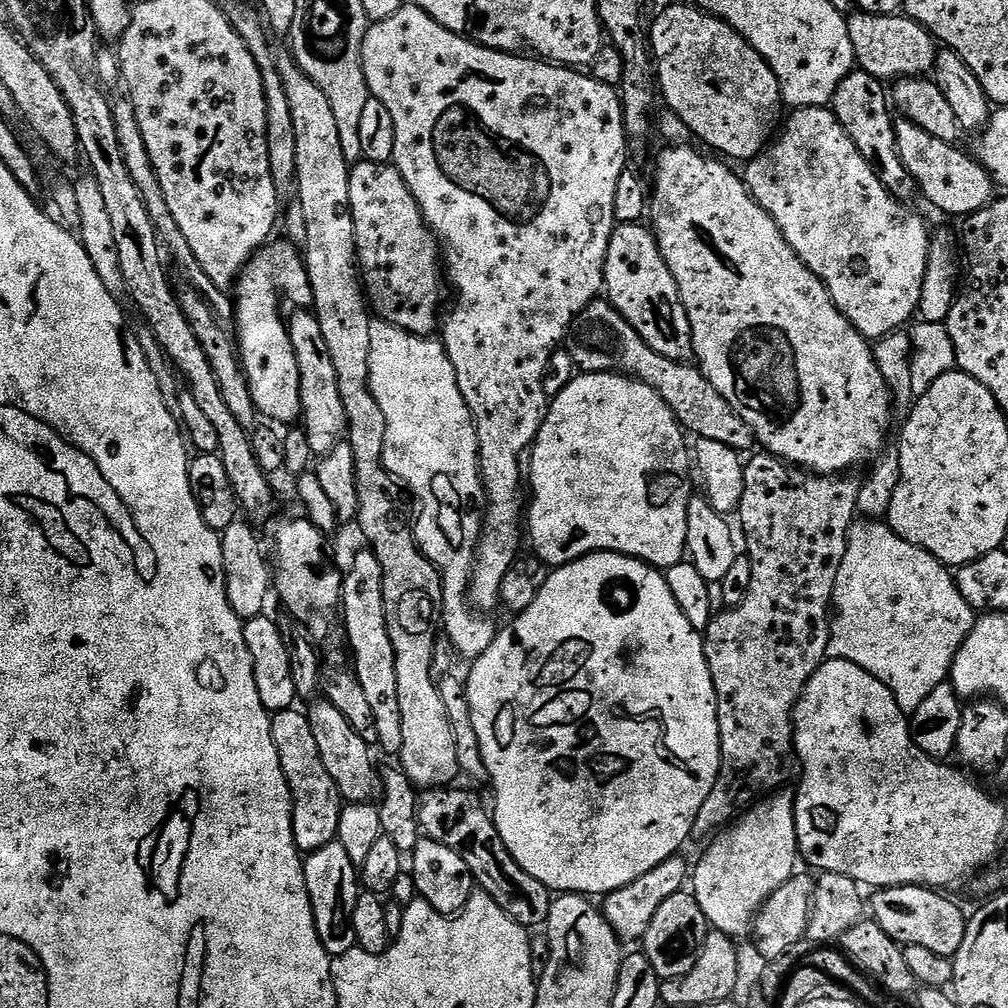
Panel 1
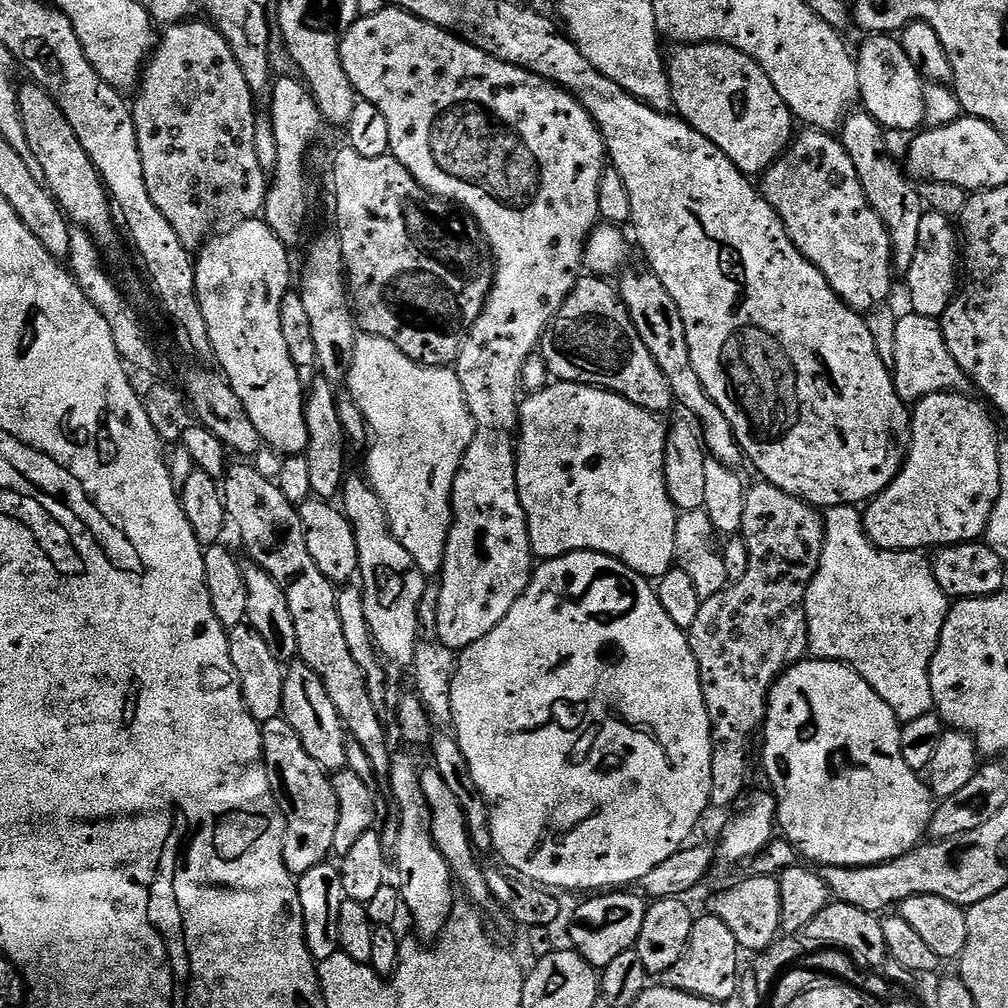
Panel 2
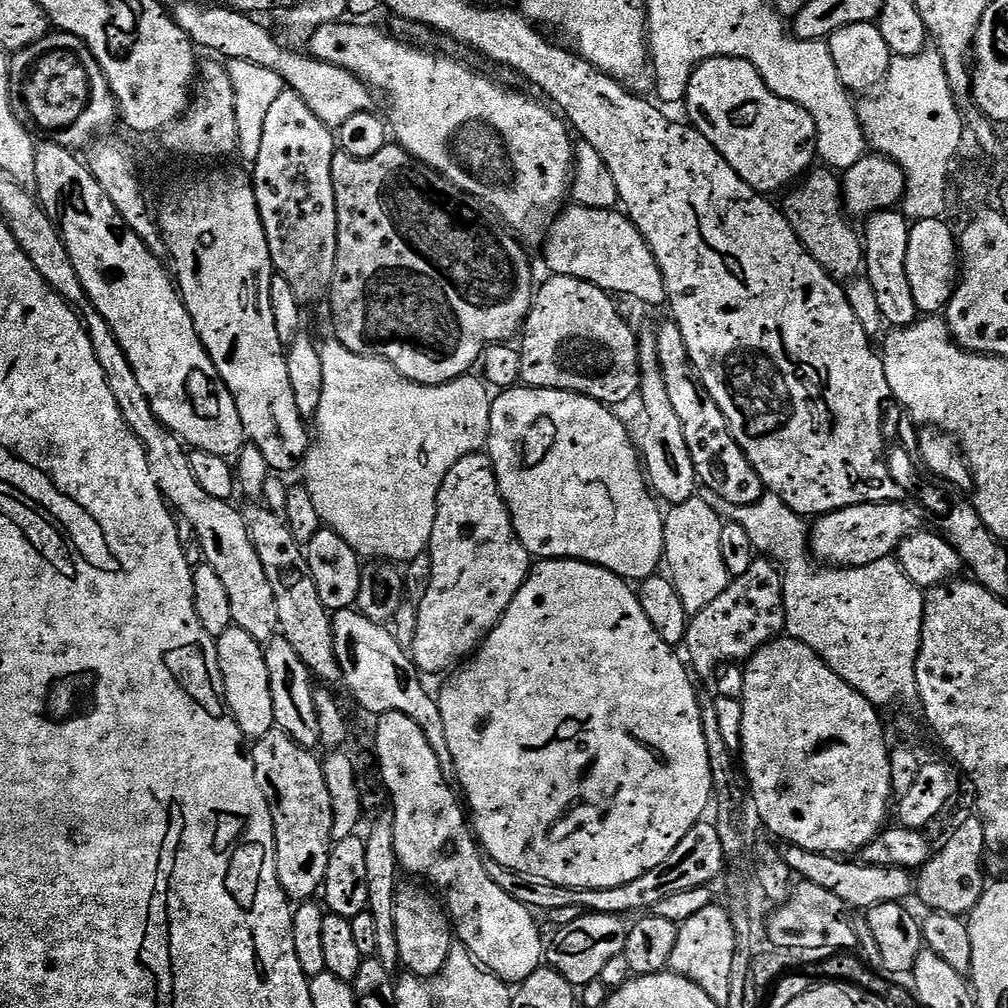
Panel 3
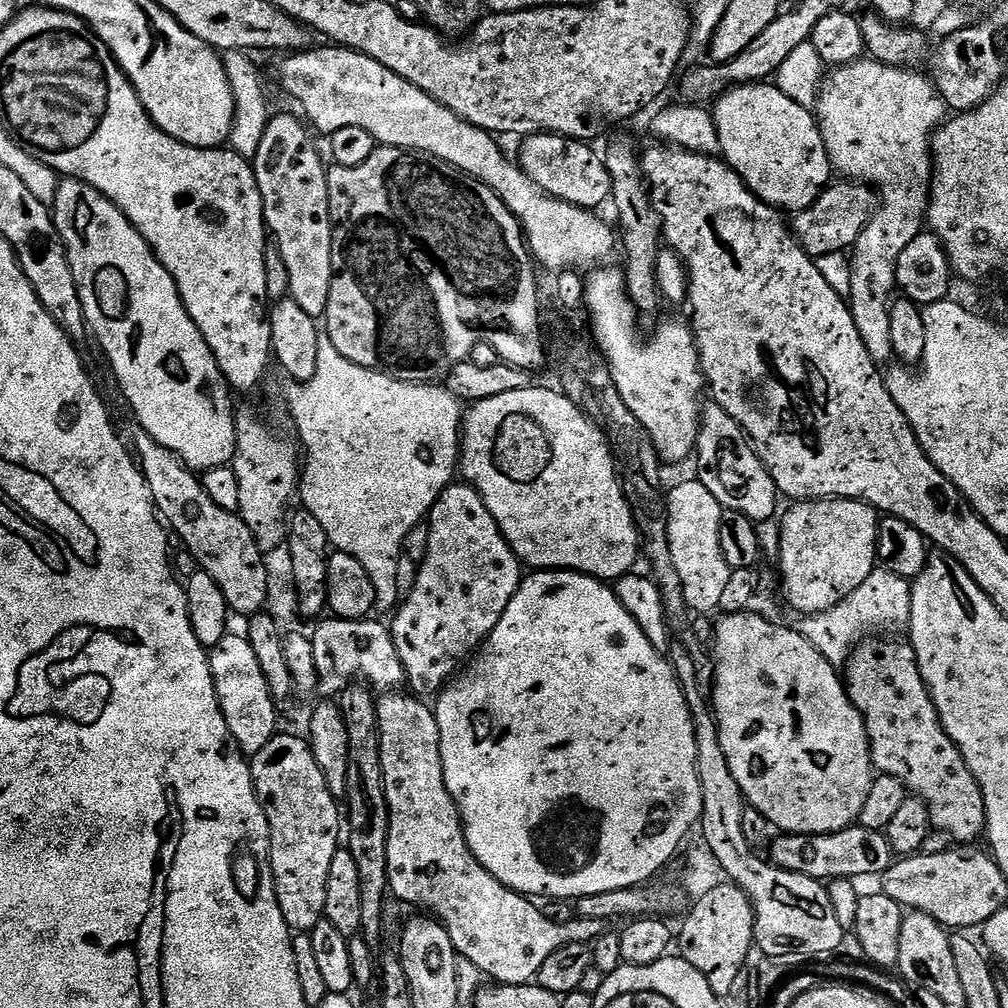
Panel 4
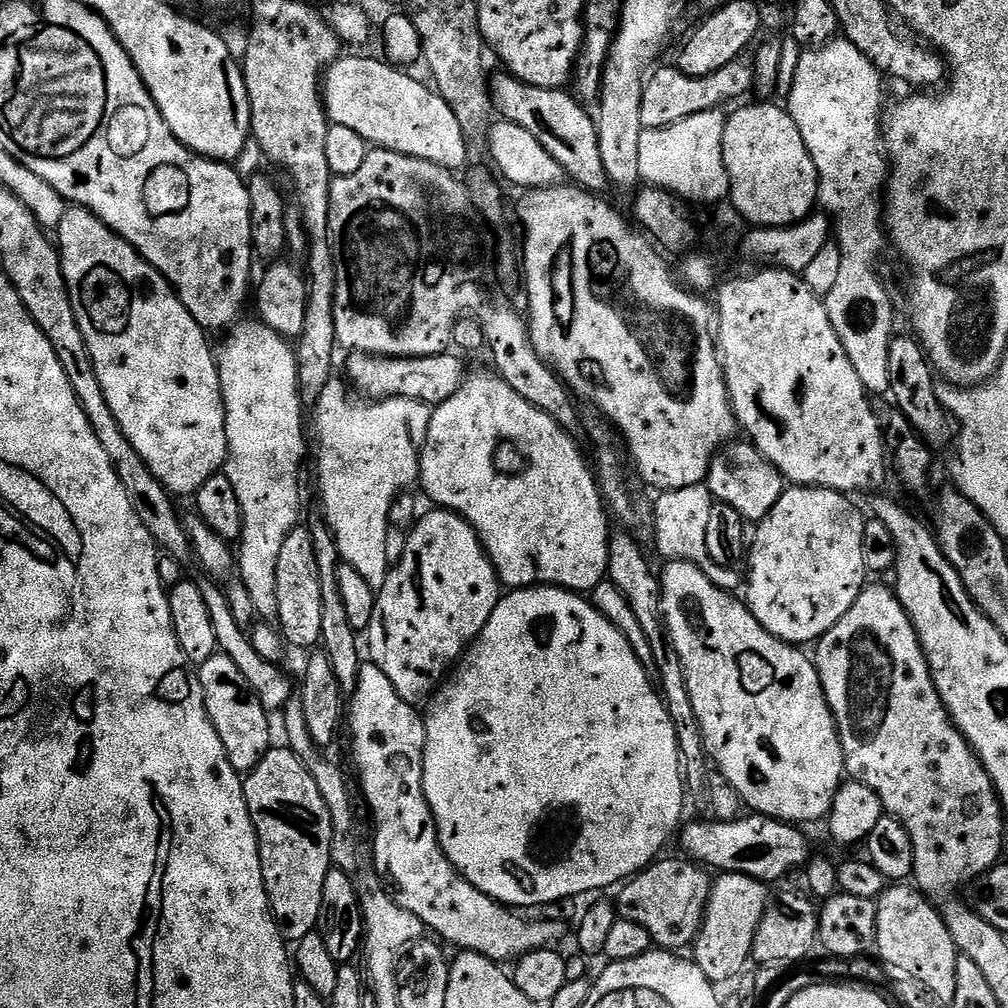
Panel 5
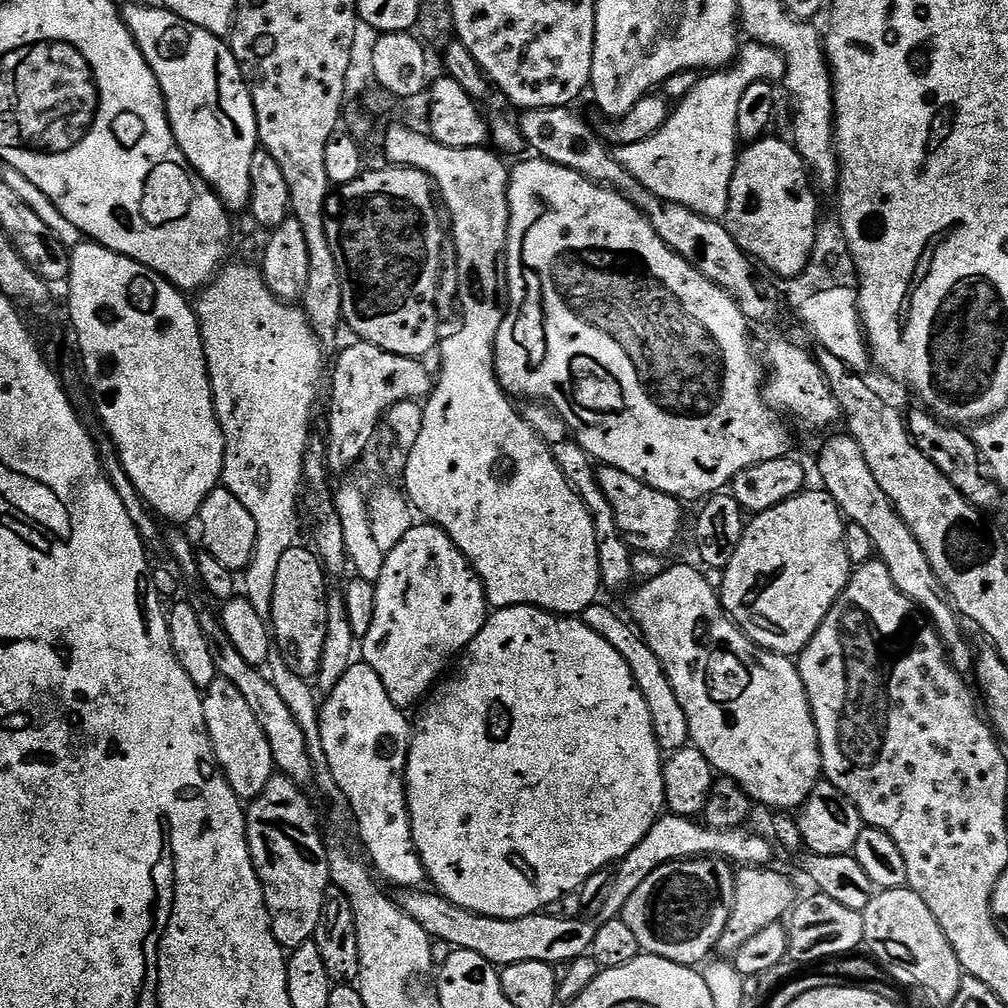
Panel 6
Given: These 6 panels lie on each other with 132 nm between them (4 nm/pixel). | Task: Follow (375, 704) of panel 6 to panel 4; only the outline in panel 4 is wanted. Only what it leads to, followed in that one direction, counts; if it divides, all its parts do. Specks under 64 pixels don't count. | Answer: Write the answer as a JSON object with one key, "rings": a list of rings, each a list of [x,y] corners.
{"rings":[[[384,694],[376,701],[376,714],[378,720],[378,730],[380,731],[380,765],[384,775],[384,793],[388,803],[388,845],[386,846],[386,858],[388,859],[388,891],[394,897],[397,896],[404,904],[413,904],[416,910],[423,910],[439,920],[441,926],[450,934],[450,942],[454,942],[457,957],[468,960],[479,970],[489,981],[500,986],[519,986],[521,984],[533,983],[542,970],[542,962],[554,954],[564,944],[588,944],[595,941],[596,923],[593,920],[575,918],[569,924],[559,924],[556,920],[551,920],[544,912],[539,912],[535,908],[533,901],[527,896],[520,896],[517,892],[511,892],[502,882],[491,876],[485,868],[472,857],[472,852],[468,849],[467,842],[464,841],[464,825],[460,823],[460,812],[456,808],[456,803],[450,798],[450,794],[444,785],[444,775],[442,774],[442,762],[440,761],[440,735],[438,734],[438,722],[435,711],[428,708],[423,699],[415,695],[398,696],[400,694]]]}

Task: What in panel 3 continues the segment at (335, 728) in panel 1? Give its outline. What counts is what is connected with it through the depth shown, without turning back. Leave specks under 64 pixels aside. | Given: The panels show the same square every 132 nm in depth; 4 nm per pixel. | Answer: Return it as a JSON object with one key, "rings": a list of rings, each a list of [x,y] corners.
{"rings":[[[279,634],[265,643],[264,657],[266,658],[266,668],[269,671],[277,727],[304,748],[315,749],[320,744],[320,731],[318,730],[317,708],[314,706],[313,694],[316,688],[312,673],[302,662],[302,658],[295,653],[294,646]]]}

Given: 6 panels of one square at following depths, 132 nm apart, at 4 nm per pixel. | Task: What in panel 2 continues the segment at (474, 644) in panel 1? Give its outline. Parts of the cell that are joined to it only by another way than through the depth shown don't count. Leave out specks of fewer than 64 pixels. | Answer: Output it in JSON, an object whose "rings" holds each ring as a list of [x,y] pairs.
{"rings":[[[360,334],[356,337],[346,388],[352,391],[349,392],[351,399],[364,413],[370,436],[372,432],[366,479],[384,504],[394,538],[398,538],[398,542],[410,550],[410,558],[414,558],[425,577],[439,577],[444,569],[448,530],[452,526],[452,483],[476,433],[476,423],[468,409],[455,367],[435,368],[419,364],[414,362],[414,358],[402,354],[394,342]]]}

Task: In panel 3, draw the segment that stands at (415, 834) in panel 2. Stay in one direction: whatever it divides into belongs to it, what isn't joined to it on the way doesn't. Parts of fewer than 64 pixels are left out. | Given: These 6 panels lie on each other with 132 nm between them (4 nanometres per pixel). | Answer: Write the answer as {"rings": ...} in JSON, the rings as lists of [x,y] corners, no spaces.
{"rings":[[[416,882],[401,883],[394,902],[394,930],[398,934],[400,964],[408,967],[405,969],[411,975],[437,976],[443,970],[454,947],[454,929],[443,903],[427,887]]]}

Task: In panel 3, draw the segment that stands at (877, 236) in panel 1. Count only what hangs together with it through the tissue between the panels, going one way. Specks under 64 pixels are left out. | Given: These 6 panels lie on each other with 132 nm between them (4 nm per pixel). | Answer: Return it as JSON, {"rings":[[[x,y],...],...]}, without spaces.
{"rings":[[[813,167],[784,198],[782,211],[804,249],[828,271],[829,276],[855,277],[864,263],[864,242],[861,233],[852,229],[853,221],[846,215],[841,177],[827,167]]]}

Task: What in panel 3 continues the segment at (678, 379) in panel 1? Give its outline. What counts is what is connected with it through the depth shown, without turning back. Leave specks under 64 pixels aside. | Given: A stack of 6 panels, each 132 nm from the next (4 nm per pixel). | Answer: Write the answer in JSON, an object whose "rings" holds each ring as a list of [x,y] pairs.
{"rings":[[[555,274],[547,277],[549,280],[544,285],[535,289],[532,297],[532,308],[528,312],[526,331],[523,333],[524,346],[522,345],[521,374],[520,379],[529,388],[557,388],[563,392],[580,392],[583,396],[594,398],[599,404],[617,406],[624,404],[628,399],[635,397],[640,391],[640,363],[638,362],[638,332],[634,327],[624,321],[622,313],[616,309],[617,301],[609,293],[603,292],[598,286],[594,286],[585,280],[570,278],[569,276],[557,276]]]}

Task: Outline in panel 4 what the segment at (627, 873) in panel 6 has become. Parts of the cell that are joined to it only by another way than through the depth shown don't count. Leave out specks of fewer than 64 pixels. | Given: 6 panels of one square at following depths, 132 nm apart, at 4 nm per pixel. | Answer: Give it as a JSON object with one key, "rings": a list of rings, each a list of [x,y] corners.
{"rings":[[[853,826],[846,830],[838,830],[834,834],[827,836],[826,834],[818,834],[817,836],[793,836],[791,834],[777,835],[777,840],[771,841],[772,856],[771,863],[777,868],[785,868],[791,872],[798,874],[806,874],[806,878],[814,878],[821,882],[835,881],[838,879],[853,880],[860,882],[863,876],[883,877],[884,871],[894,862],[894,853],[887,835],[878,830],[870,830],[869,828],[861,828]]]}

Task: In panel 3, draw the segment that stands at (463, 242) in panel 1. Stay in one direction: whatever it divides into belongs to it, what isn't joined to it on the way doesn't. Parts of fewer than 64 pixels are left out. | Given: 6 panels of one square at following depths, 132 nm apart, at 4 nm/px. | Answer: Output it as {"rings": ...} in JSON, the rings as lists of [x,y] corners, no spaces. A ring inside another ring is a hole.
{"rings":[[[337,22],[318,26],[318,30],[307,37],[307,51],[315,59],[354,74],[369,89],[377,93],[388,92],[387,119],[391,135],[395,143],[405,148],[415,160],[430,166],[468,195],[477,196],[513,233],[524,237],[540,227],[543,229],[553,213],[565,203],[564,196],[566,200],[570,192],[574,171],[574,136],[569,125],[547,103],[539,104],[520,92],[507,92],[502,85],[467,68],[460,60],[424,52],[428,50],[403,39],[395,40],[382,29],[371,28],[368,24],[371,23]],[[483,451],[475,452],[458,462],[454,462],[454,467],[450,469],[450,474],[446,474],[446,478],[438,490],[438,507],[436,508],[436,517],[434,518],[434,534],[430,534],[427,552],[430,556],[430,561],[433,563],[433,573],[430,577],[430,586],[426,596],[418,604],[418,634],[414,634],[414,646],[410,650],[410,655],[421,673],[444,671],[444,673],[447,673],[449,670],[455,669],[465,658],[471,657],[484,637],[495,628],[502,618],[502,614],[510,606],[510,602],[514,602],[514,594],[518,594],[518,590],[522,590],[522,586],[526,582],[528,573],[532,571],[534,563],[533,557],[529,556],[514,530],[508,507],[502,498],[502,490],[498,486],[498,478],[496,477],[492,460]]]}

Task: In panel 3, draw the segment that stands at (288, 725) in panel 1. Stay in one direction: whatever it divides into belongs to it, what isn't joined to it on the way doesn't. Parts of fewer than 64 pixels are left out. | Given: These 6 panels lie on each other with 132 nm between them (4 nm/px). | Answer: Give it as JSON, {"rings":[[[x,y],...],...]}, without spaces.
{"rings":[[[275,727],[271,732],[267,732],[260,740],[255,741],[251,745],[250,755],[254,762],[254,770],[258,778],[258,786],[264,788],[264,793],[268,799],[268,805],[272,811],[272,821],[274,822],[274,834],[276,835],[276,873],[278,874],[278,882],[282,886],[282,890],[288,895],[289,901],[292,902],[308,902],[313,899],[312,896],[321,891],[326,878],[326,866],[330,862],[330,854],[332,853],[332,807],[330,806],[330,790],[326,790],[326,778],[324,777],[324,765],[319,759],[312,757],[313,753],[309,749],[304,748],[298,742],[294,741],[282,729]]]}

